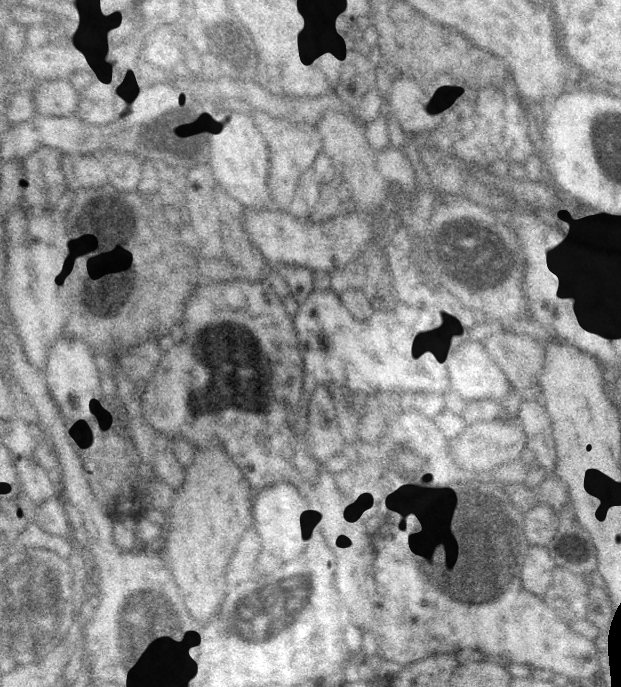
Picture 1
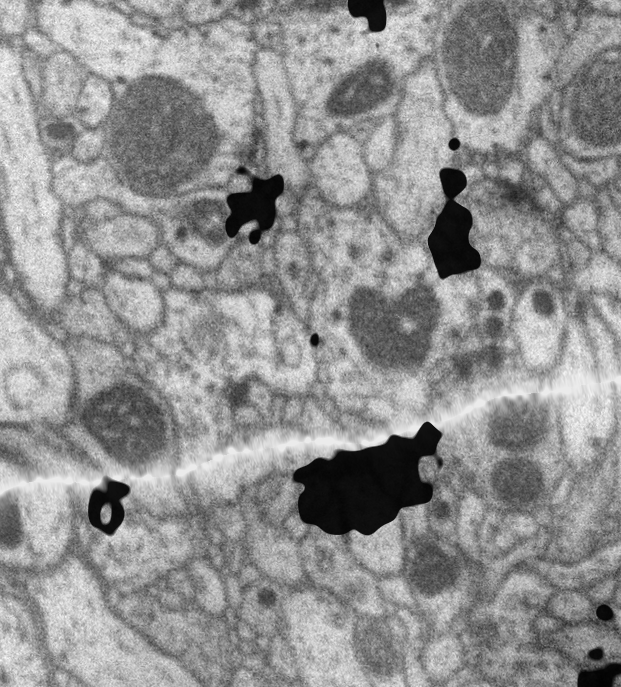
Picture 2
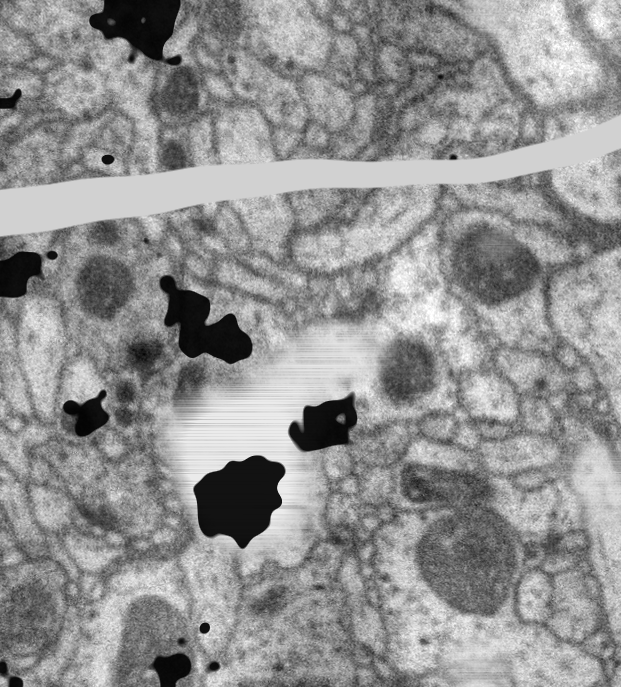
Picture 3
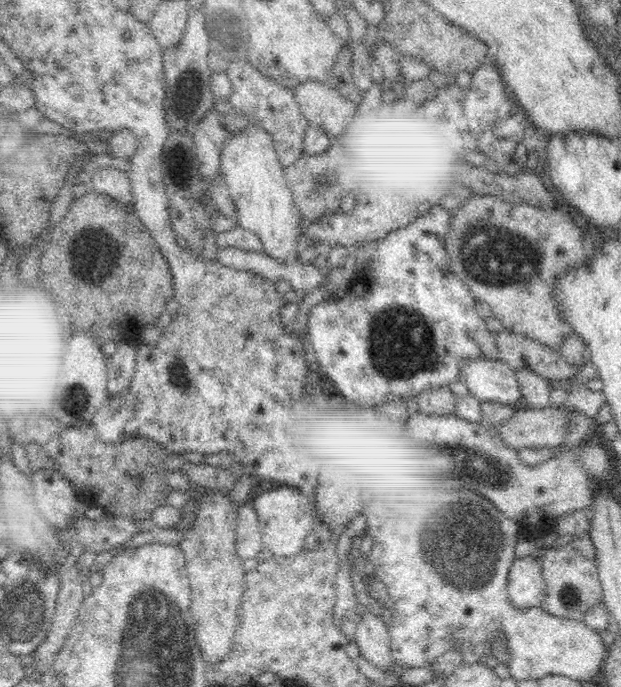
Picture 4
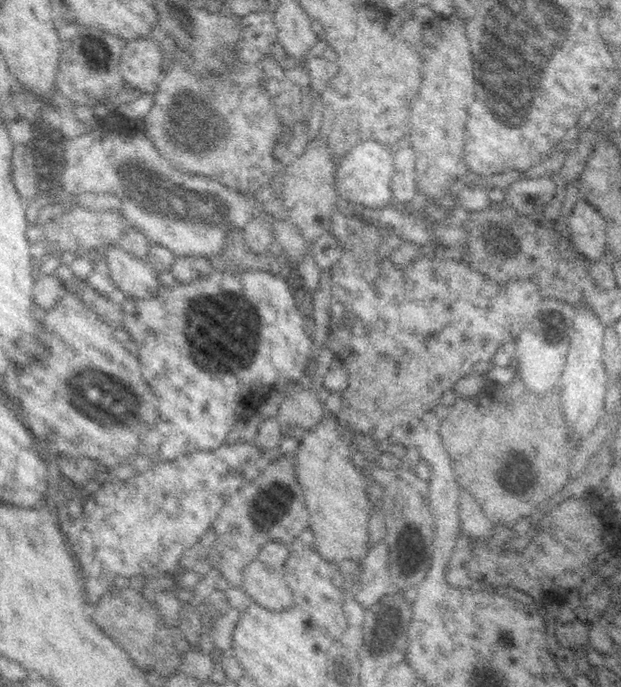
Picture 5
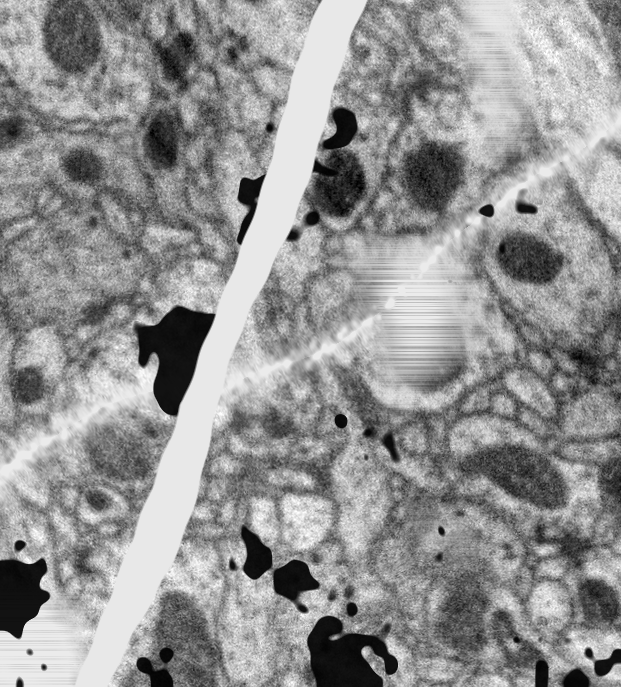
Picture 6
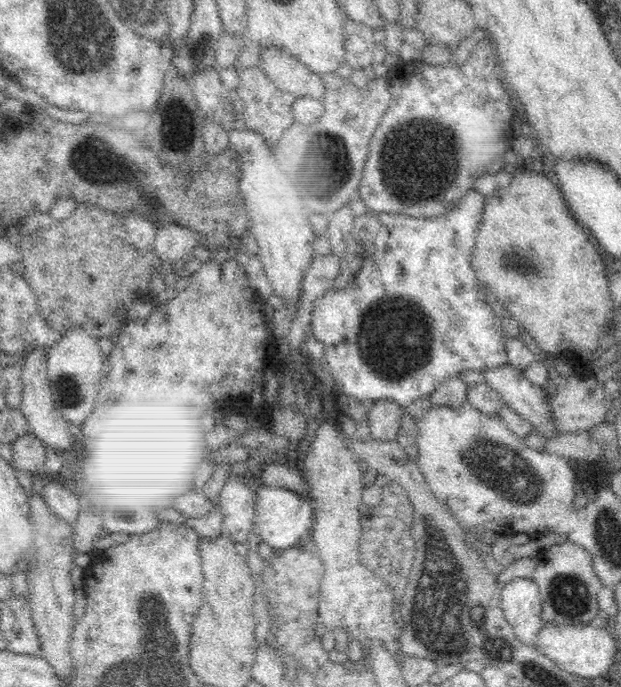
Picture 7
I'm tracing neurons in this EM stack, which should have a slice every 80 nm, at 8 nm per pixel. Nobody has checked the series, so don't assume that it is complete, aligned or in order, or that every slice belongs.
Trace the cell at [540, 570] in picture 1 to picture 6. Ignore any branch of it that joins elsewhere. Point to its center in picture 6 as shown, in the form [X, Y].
[550, 607]

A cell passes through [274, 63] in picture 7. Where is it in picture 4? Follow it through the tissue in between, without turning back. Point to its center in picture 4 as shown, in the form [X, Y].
[323, 108]

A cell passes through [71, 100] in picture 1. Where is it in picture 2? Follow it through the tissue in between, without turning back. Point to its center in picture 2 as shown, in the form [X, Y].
[568, 606]

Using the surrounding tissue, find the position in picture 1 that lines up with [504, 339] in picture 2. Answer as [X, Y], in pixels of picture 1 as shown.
[110, 363]

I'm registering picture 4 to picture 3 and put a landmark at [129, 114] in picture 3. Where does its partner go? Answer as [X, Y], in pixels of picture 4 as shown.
[132, 131]

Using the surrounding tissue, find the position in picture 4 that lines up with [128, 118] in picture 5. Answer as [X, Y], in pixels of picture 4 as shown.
[526, 537]

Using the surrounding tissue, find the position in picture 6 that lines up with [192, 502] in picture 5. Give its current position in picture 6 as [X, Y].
[414, 179]

